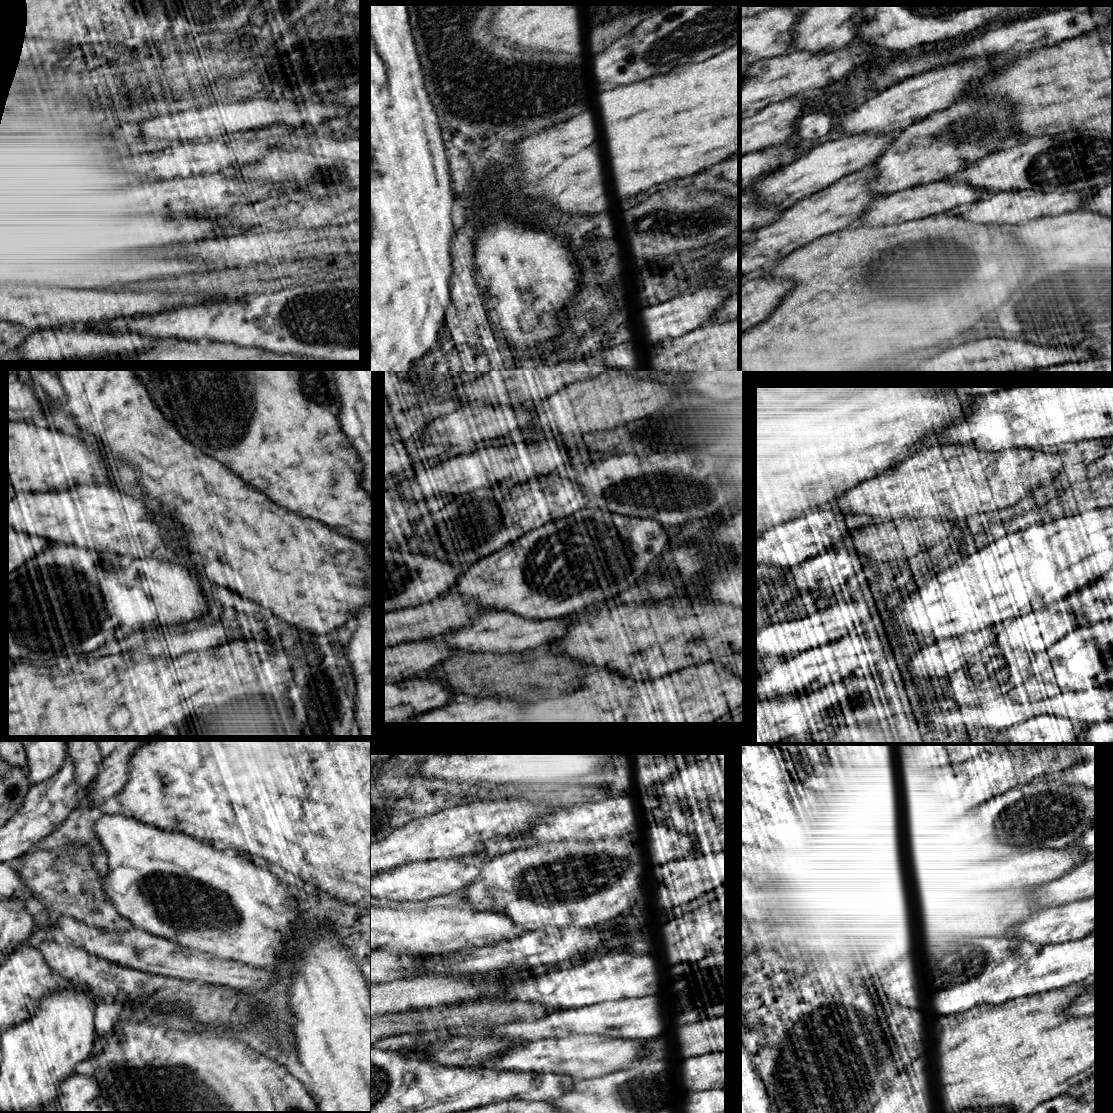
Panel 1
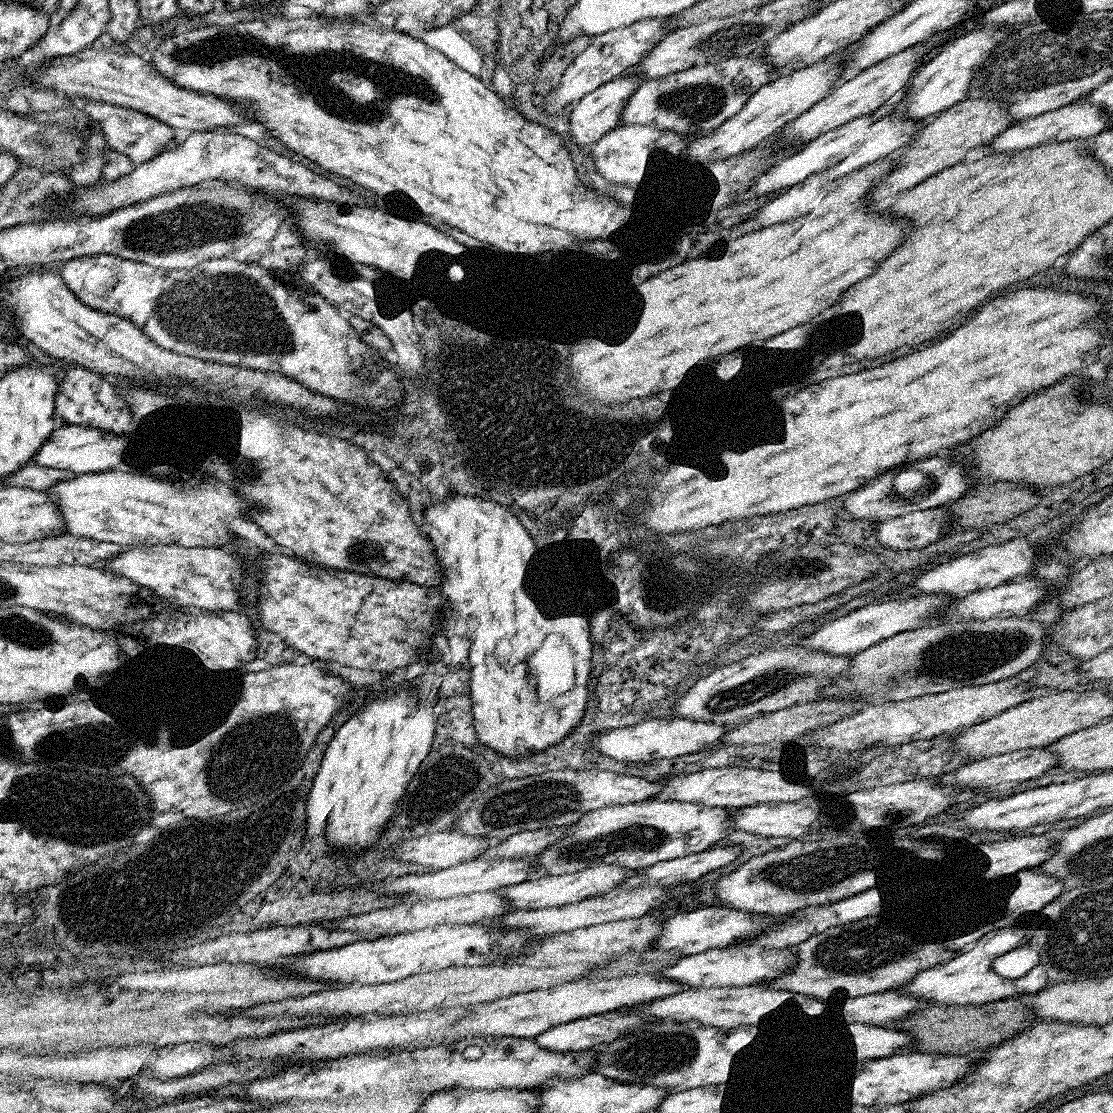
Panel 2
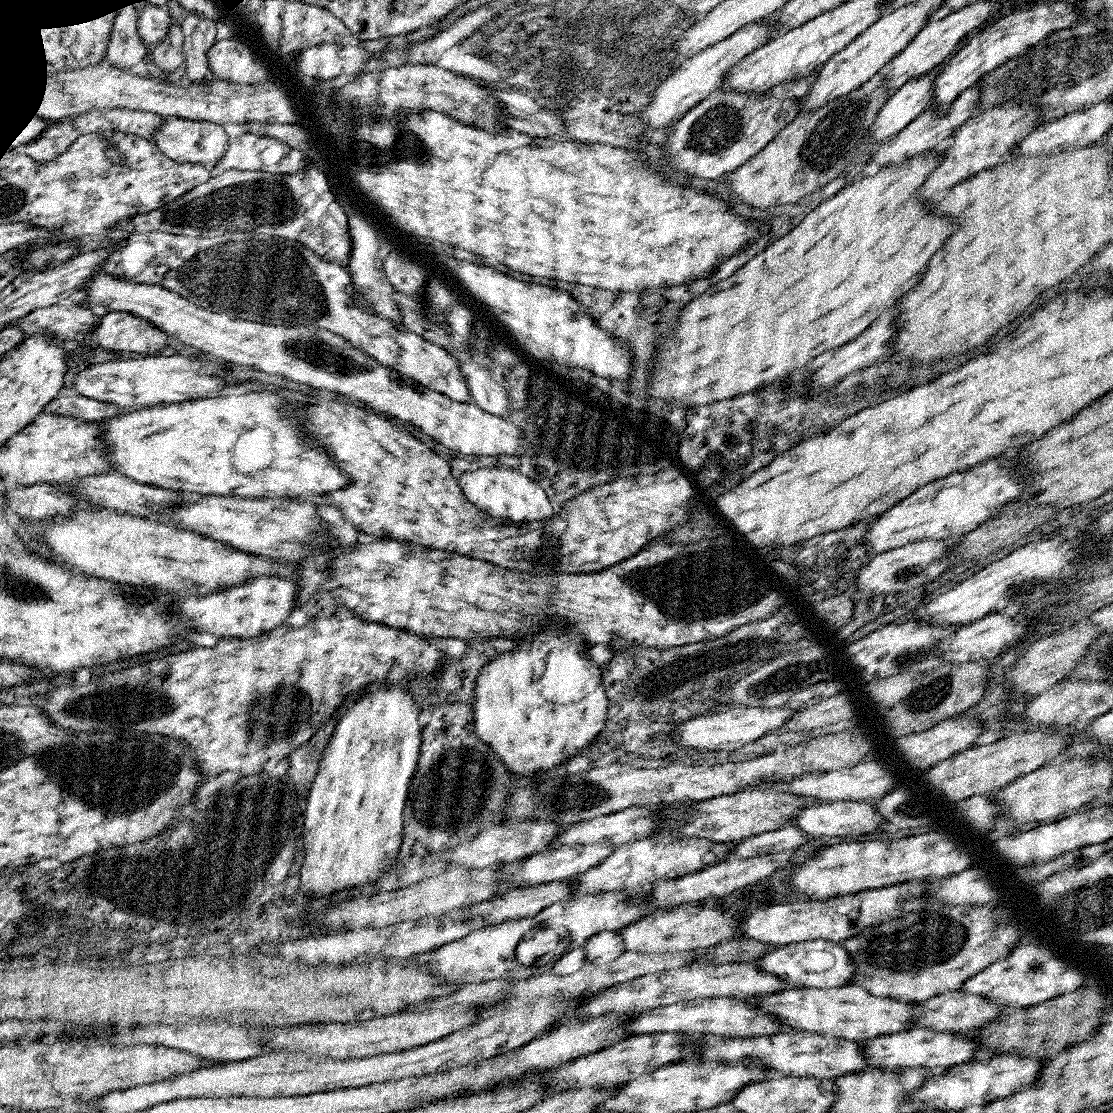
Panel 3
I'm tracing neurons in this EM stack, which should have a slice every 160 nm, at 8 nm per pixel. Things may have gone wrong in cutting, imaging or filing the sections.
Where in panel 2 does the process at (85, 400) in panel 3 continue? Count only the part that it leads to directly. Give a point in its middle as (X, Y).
(39, 479)

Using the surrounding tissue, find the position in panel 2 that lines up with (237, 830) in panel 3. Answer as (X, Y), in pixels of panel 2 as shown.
(224, 864)

